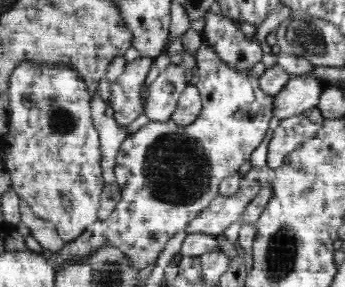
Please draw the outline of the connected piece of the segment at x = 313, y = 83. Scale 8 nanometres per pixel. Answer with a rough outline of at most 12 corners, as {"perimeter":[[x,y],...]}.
{"perimeter":[[290,77],[273,97],[273,117],[318,104],[324,84]]}

